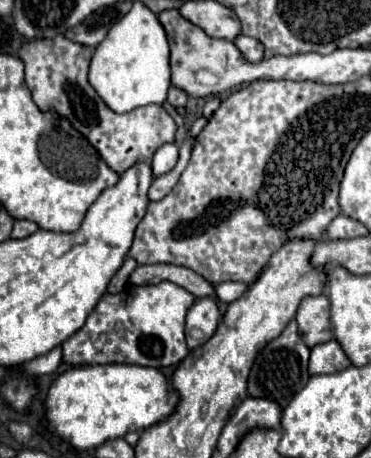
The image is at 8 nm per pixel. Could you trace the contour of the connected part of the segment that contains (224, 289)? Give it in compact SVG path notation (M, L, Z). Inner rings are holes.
M223 282L223 284L219 284L219 286L215 288L215 294L217 294L217 298L219 298L221 302L233 302L233 300L237 300L245 290L247 290L247 284L243 284L243 282Z

